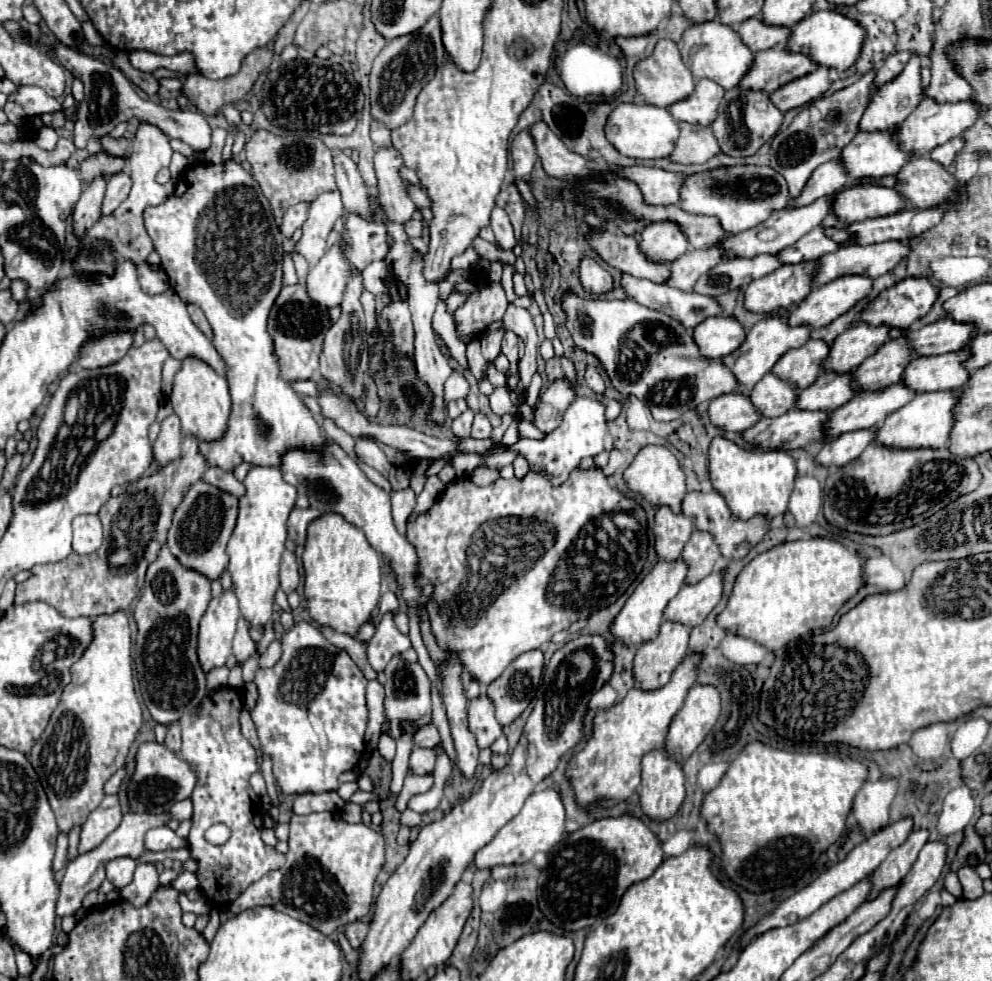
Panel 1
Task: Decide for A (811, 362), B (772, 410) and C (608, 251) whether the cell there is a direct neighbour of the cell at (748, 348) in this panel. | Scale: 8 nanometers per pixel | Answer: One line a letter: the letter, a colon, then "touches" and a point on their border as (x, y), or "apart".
A: touches (789, 350)
B: touches (759, 380)
C: apart

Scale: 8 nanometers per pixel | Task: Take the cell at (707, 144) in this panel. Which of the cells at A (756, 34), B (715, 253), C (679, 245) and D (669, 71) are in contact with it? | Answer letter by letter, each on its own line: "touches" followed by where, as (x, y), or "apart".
A: apart
B: apart
C: apart
D: apart

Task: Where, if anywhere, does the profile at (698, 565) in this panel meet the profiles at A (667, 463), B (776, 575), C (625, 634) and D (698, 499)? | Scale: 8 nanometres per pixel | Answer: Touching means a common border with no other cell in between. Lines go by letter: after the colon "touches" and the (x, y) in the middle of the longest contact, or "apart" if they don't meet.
A: apart
B: apart
C: touches (688, 568)
D: touches (714, 538)

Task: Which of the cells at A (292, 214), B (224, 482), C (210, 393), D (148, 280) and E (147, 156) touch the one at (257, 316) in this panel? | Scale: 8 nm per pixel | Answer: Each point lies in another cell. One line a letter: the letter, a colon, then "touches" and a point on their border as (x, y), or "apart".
A: touches (281, 231)
B: touches (221, 467)
C: touches (228, 415)
D: touches (166, 279)
E: touches (143, 218)

